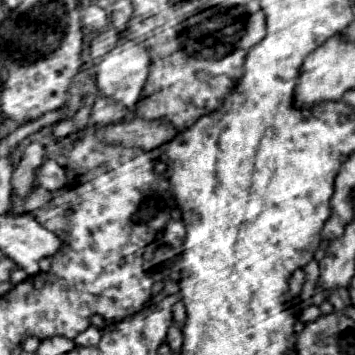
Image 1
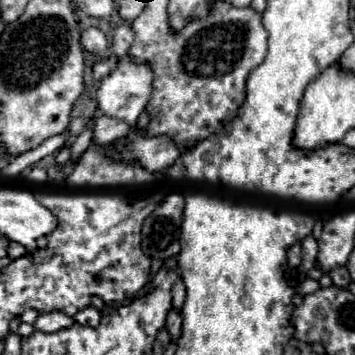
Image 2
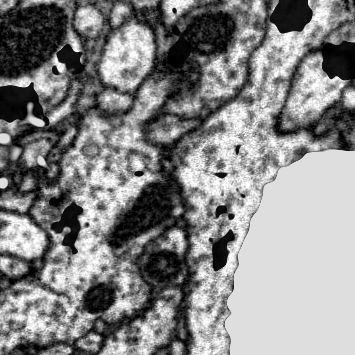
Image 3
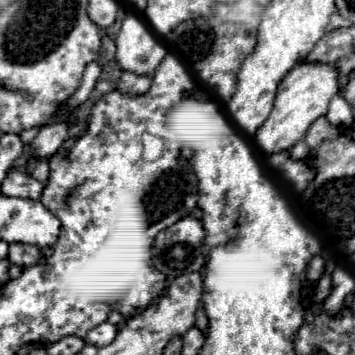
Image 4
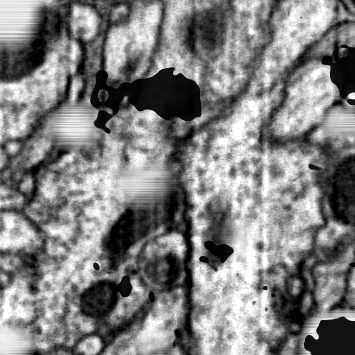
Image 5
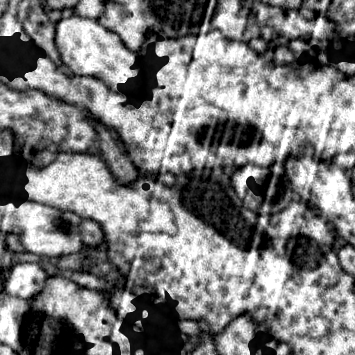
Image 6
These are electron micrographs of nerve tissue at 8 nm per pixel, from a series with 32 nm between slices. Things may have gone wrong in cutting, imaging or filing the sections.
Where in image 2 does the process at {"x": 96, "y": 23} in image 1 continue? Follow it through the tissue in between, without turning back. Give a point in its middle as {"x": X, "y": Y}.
{"x": 94, "y": 43}

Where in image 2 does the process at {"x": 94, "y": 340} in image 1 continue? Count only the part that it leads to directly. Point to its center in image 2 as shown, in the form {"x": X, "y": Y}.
{"x": 89, "y": 318}

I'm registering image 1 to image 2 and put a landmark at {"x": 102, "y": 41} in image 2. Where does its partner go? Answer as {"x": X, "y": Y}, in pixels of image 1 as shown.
{"x": 101, "y": 17}

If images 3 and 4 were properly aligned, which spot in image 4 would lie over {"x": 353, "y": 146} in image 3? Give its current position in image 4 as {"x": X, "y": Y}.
{"x": 331, "y": 165}

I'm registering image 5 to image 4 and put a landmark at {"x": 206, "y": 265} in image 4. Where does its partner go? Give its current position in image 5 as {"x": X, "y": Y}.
{"x": 190, "y": 279}

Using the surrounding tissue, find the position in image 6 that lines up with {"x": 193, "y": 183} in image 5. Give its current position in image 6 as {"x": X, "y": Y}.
{"x": 182, "y": 162}

